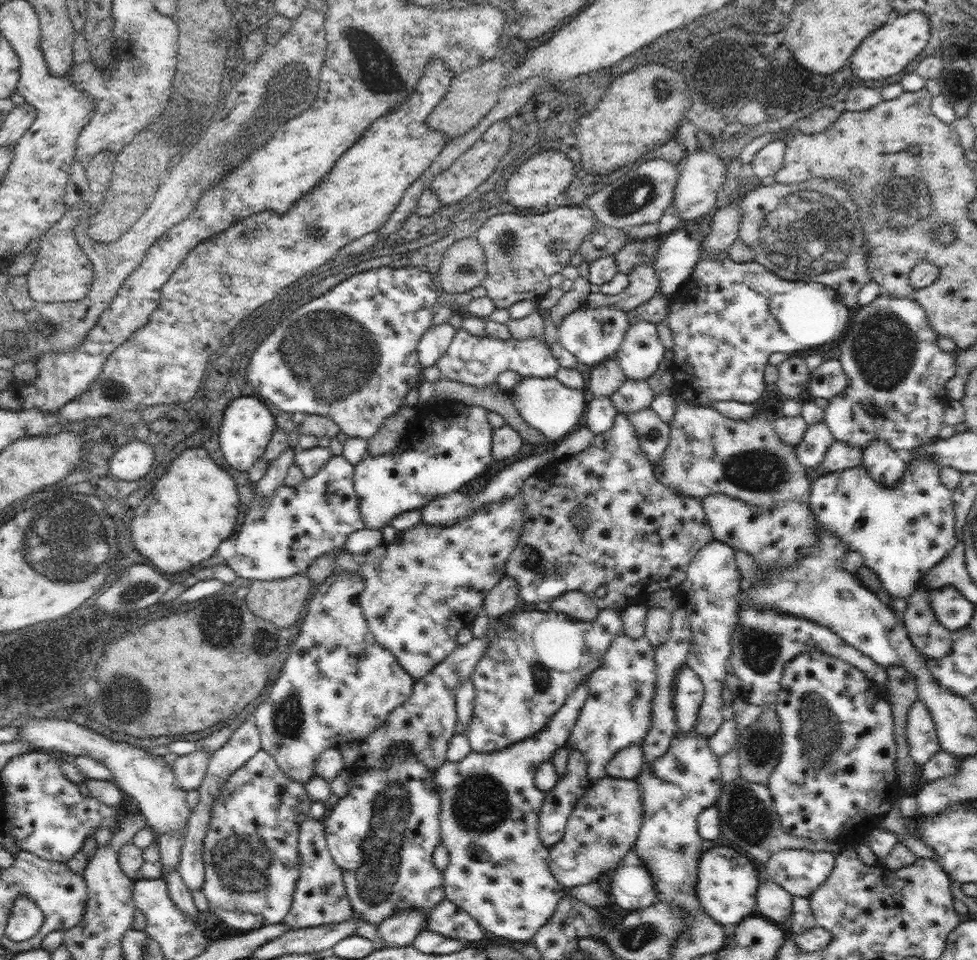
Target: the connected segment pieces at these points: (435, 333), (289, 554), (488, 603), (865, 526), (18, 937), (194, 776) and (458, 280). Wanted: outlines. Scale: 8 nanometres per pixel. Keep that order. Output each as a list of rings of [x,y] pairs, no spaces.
[[[447,322],[430,325],[418,344],[418,360],[424,369],[436,364],[436,361],[448,351],[456,331]]]
[[[333,455],[312,478],[298,486],[283,484],[271,496],[255,494],[237,534],[236,555],[227,565],[235,574],[252,580],[271,581],[306,574],[318,558],[346,546],[350,534],[366,528],[355,488],[354,465],[342,455]]]
[[[510,576],[502,577],[502,580],[492,588],[492,591],[484,598],[482,610],[489,617],[499,617],[513,611],[520,601],[518,596],[519,584],[515,578]]]
[[[923,456],[911,458],[906,472],[894,488],[874,481],[862,464],[854,468],[819,474],[812,482],[809,505],[817,522],[826,527],[850,549],[858,552],[864,565],[874,572],[883,588],[892,598],[907,599],[922,588],[925,575],[937,566],[956,547],[955,510],[952,498],[953,489],[947,487],[939,475],[940,466]]]
[[[20,893],[13,902],[5,935],[16,942],[28,940],[41,929],[44,917],[42,909]]]
[[[201,740],[197,742],[194,752],[177,757],[172,765],[177,783],[186,791],[199,788],[207,771],[207,762],[212,756],[203,748]]]
[[[476,237],[464,238],[462,244],[458,240],[444,254],[444,262],[439,270],[440,286],[448,294],[460,294],[481,286],[486,275],[484,249]]]

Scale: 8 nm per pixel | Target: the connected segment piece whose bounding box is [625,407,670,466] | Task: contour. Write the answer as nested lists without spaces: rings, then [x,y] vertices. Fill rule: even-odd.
[[[651,407],[628,411],[625,415],[634,426],[640,446],[650,462],[660,466],[670,438],[669,423],[664,422]]]

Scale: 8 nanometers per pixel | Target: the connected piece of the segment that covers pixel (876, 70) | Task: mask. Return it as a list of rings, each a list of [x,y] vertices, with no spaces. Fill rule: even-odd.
[[[910,12],[894,22],[878,28],[870,38],[866,38],[858,50],[852,56],[852,70],[864,78],[864,80],[878,80],[878,78],[887,79],[898,74],[904,68],[908,67],[915,57],[920,55],[923,49],[927,47],[929,38],[932,36],[932,27],[929,18],[926,18],[922,12]]]

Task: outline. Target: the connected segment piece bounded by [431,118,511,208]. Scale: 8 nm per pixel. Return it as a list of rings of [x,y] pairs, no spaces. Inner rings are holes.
[[[505,119],[494,122],[480,135],[480,138],[466,151],[461,154],[451,165],[442,172],[437,174],[431,182],[434,194],[440,200],[441,205],[449,208],[451,205],[457,205],[459,201],[472,194],[478,186],[490,178],[492,172],[498,172],[500,164],[504,162],[504,156],[511,145],[510,124]]]

